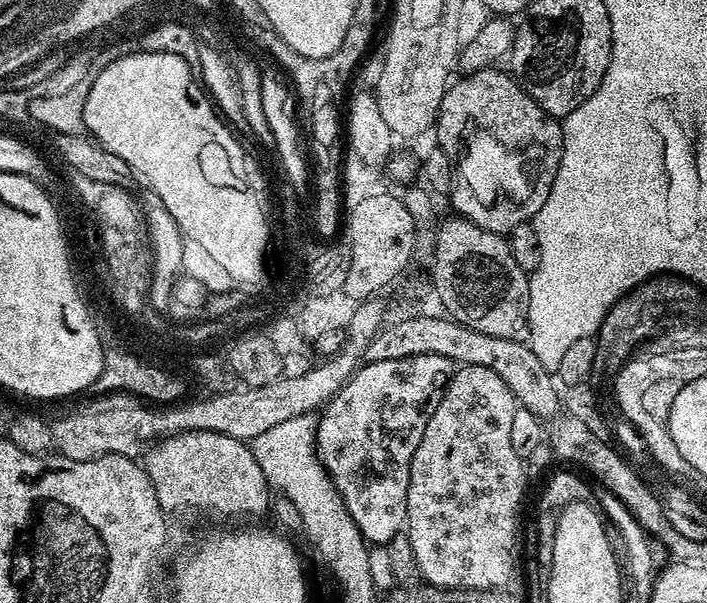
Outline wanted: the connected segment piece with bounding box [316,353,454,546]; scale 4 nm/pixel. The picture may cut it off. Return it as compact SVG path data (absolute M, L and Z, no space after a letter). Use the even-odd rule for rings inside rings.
M422 354L390 361L374 361L357 367L352 377L337 390L324 405L316 422L316 454L321 464L332 475L336 489L350 510L350 518L358 526L364 539L372 546L386 546L391 539L405 531L408 518L406 494L410 486L410 462L430 414L438 410L442 394L452 378L454 364L438 354Z

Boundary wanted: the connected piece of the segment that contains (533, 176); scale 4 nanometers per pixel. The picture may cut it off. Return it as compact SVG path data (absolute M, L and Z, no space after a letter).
M491 66L453 79L445 90L435 127L440 128L439 147L454 161L451 211L486 230L507 234L514 226L529 223L542 210L562 162L564 129L561 121L546 114L511 74L498 69Z

